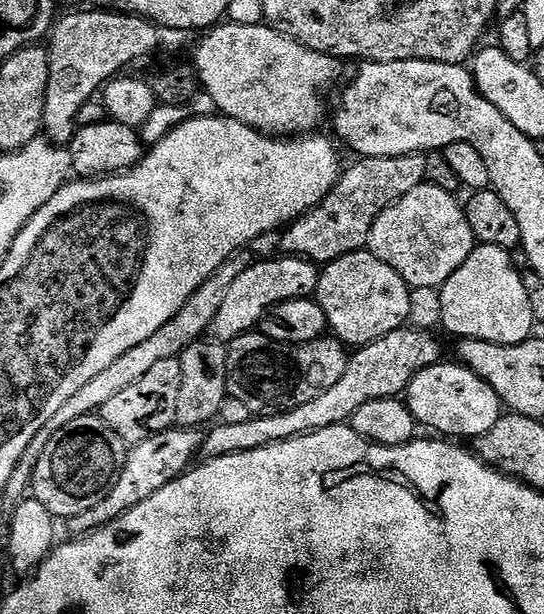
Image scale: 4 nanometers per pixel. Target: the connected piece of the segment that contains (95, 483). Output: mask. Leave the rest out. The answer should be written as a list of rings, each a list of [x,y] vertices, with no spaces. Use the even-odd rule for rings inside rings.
[[[98,413],[77,416],[77,420],[69,420],[65,428],[61,428],[47,441],[45,452],[41,452],[37,460],[35,474],[31,478],[34,498],[41,500],[41,504],[45,504],[45,508],[49,508],[49,512],[57,520],[69,520],[81,512],[89,512],[89,508],[93,508],[97,500],[107,495],[107,489],[119,477],[121,468],[127,463],[128,449],[128,443],[123,442],[121,436],[117,436],[117,432],[113,432],[113,428],[109,428],[109,424],[105,424],[105,420],[99,417]]]

